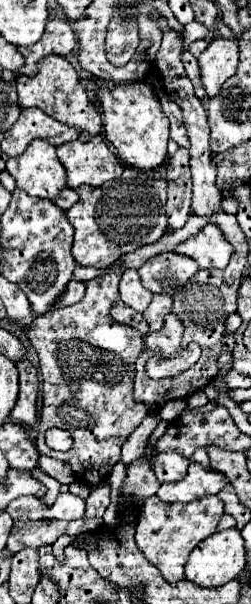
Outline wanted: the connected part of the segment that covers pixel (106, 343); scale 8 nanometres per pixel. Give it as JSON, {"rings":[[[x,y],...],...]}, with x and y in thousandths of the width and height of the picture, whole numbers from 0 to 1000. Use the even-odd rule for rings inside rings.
{"rings":[[[458,434],[458,440],[434,440],[426,454],[347,467],[347,483],[315,503],[147,523],[108,546],[108,560],[124,563],[131,576],[155,586],[155,613],[171,623],[171,679],[147,709],[147,742],[179,755],[267,765],[307,785],[307,791],[347,801],[410,801],[426,795],[434,778],[482,762],[482,735],[594,682],[586,669],[538,666],[530,659],[530,626],[538,626],[530,599],[570,583],[562,553],[522,546],[522,540],[458,533],[434,520],[434,513],[466,503],[474,464],[498,444],[506,440],[490,434]],[[211,705],[251,709],[291,722],[283,745],[219,748],[179,735],[179,712]]]}

